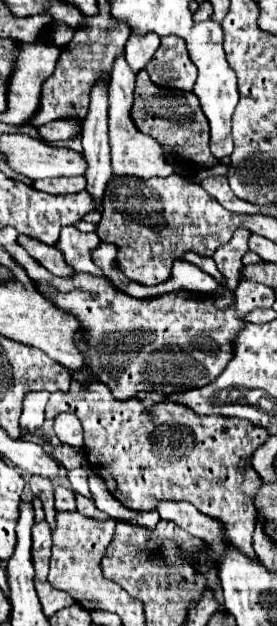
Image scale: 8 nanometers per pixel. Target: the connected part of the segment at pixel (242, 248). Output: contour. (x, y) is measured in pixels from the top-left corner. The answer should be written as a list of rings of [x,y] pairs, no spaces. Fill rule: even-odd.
[[[236,229],[232,239],[224,245],[218,247],[216,253],[212,255],[212,259],[216,261],[218,271],[224,277],[224,289],[236,289],[238,283],[242,281],[242,257],[248,251],[248,239],[250,239],[250,231],[248,229]]]

